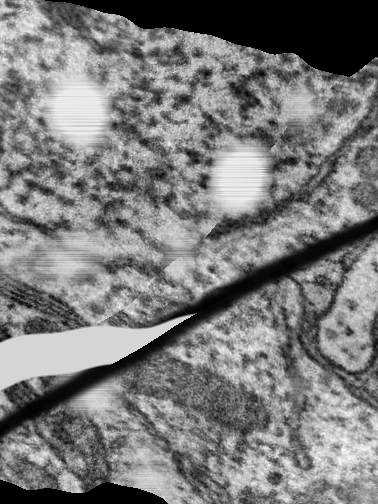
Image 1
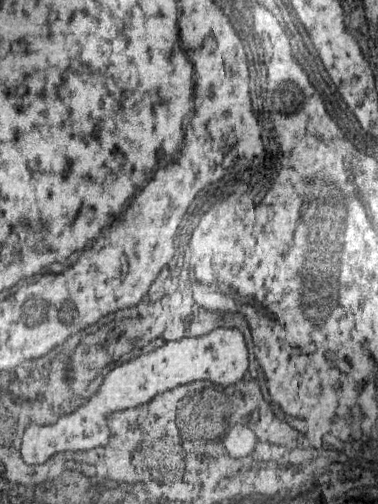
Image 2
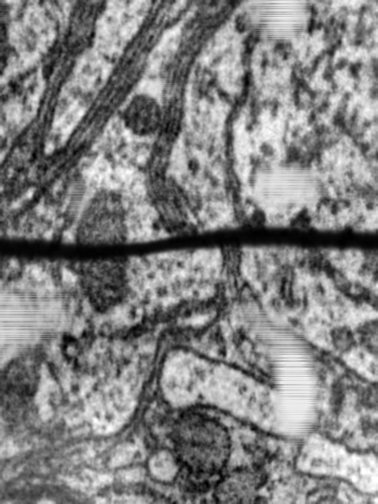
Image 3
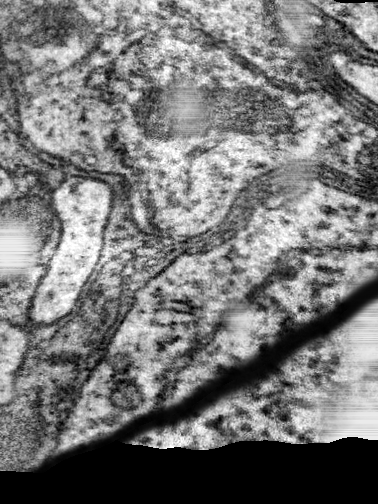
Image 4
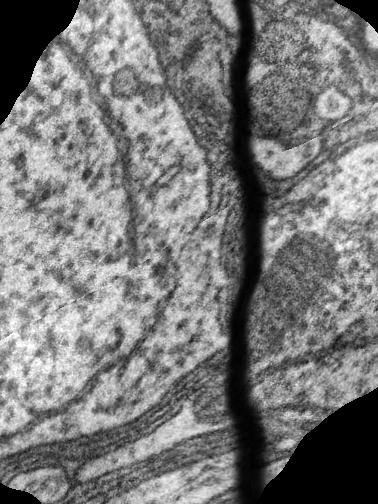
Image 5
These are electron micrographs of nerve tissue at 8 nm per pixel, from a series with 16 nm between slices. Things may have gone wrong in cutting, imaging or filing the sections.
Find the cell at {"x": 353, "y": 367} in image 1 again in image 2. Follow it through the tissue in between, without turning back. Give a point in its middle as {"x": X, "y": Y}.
{"x": 219, "y": 355}

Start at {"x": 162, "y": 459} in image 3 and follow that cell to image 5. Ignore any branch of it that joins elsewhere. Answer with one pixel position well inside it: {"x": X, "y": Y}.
{"x": 331, "y": 103}

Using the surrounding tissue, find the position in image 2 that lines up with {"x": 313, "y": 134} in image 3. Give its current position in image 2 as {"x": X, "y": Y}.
{"x": 109, "y": 76}

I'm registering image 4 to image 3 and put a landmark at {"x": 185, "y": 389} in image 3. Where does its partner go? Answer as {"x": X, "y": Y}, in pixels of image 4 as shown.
{"x": 73, "y": 206}

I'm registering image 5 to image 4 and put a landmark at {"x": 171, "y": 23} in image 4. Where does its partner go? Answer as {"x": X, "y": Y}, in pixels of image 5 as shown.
{"x": 374, "y": 322}

